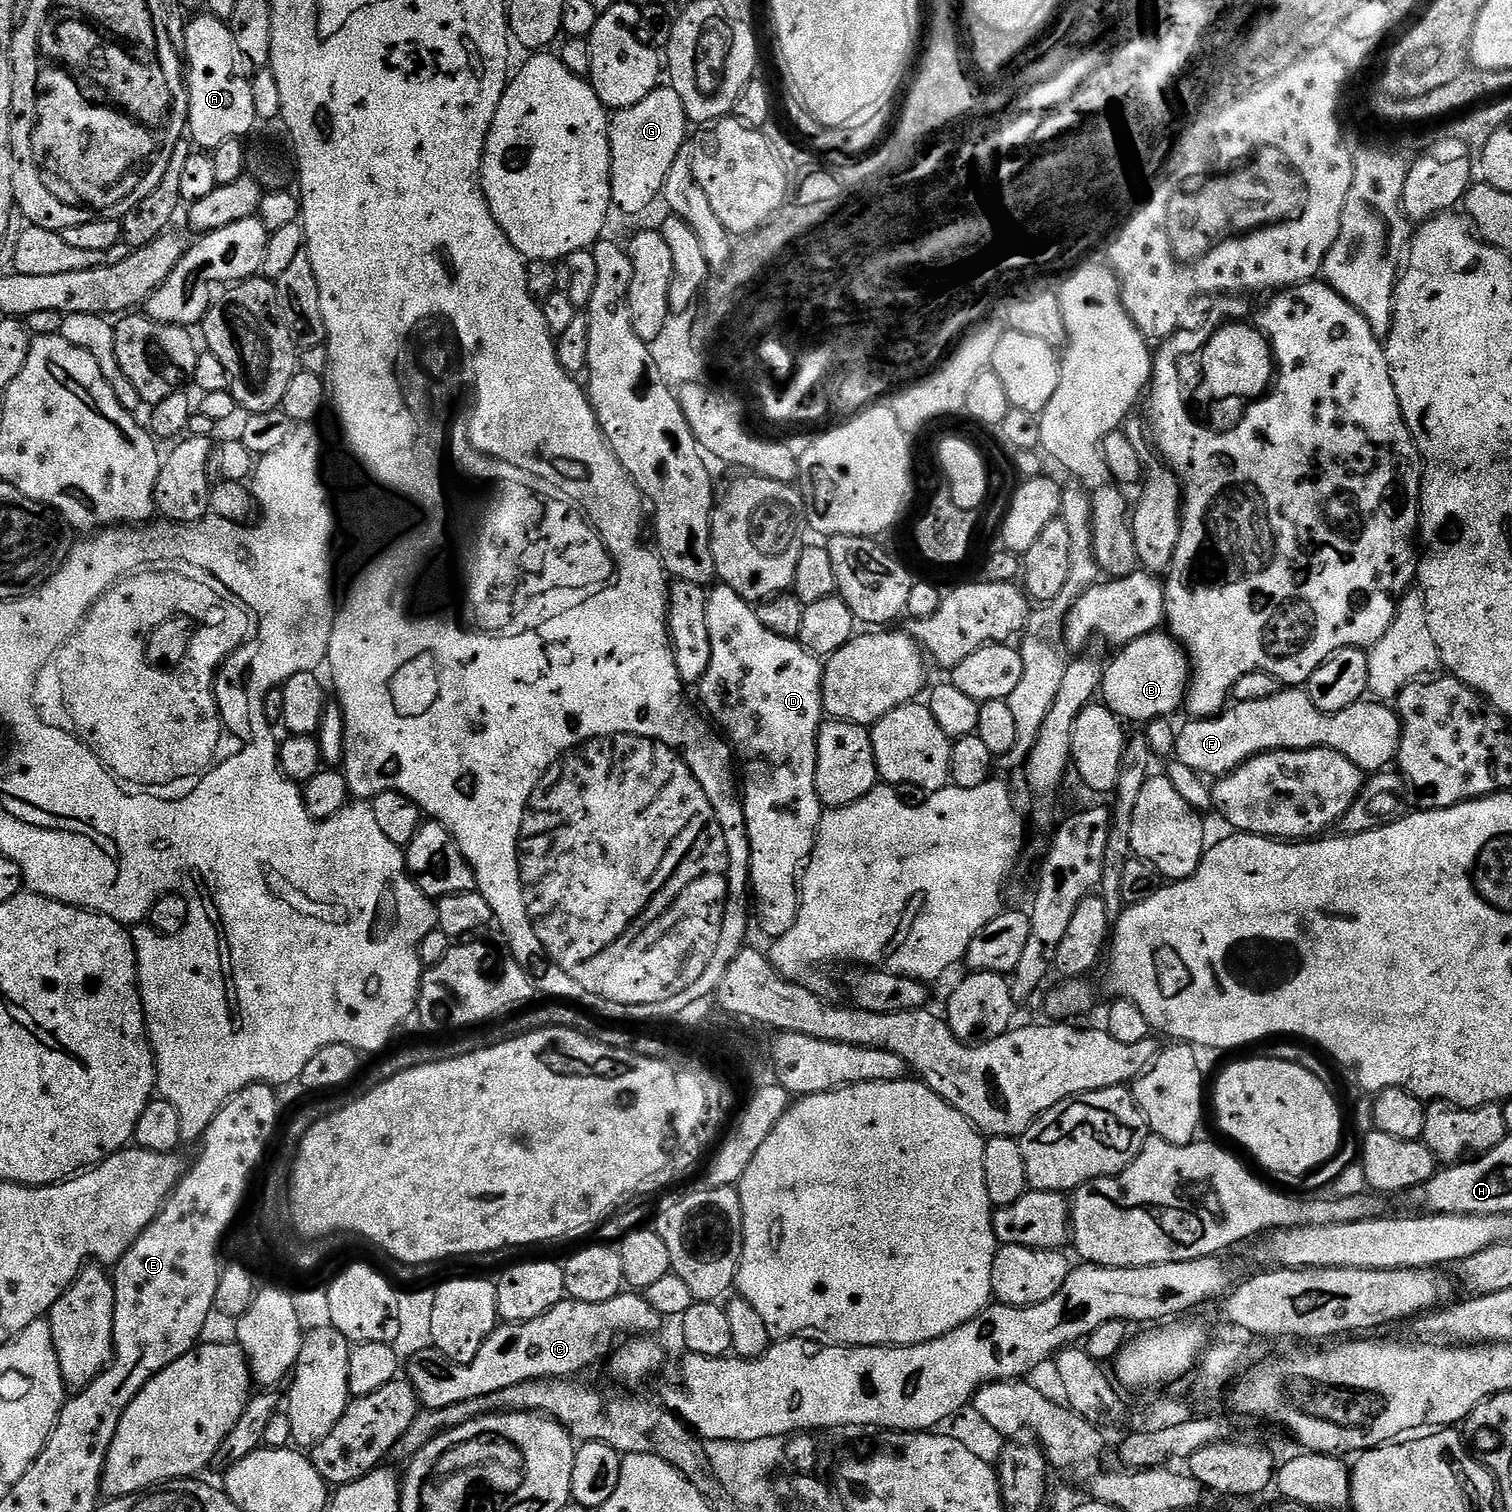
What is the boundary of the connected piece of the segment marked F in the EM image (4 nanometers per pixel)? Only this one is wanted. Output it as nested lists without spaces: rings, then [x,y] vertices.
[[[1296,686],[1277,690],[1270,698],[1233,703],[1218,716],[1192,718],[1179,725],[1175,759],[1204,778],[1219,778],[1261,752],[1285,748],[1329,748],[1354,762],[1365,774],[1387,769],[1400,749],[1400,718],[1387,703],[1361,702],[1341,712],[1319,712],[1307,691]]]

